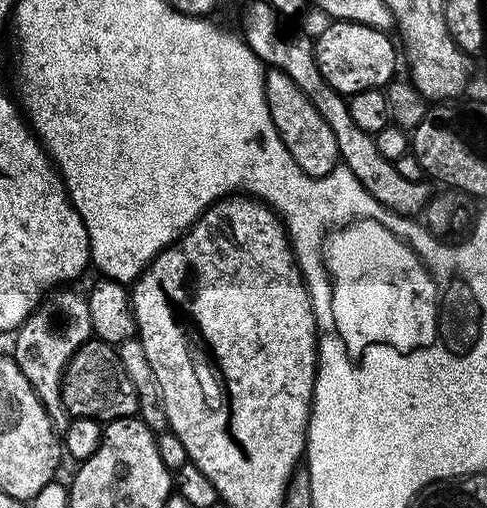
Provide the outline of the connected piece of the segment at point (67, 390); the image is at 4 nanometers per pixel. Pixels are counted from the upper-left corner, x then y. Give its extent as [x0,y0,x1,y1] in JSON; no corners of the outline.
[62,339,140,423]

